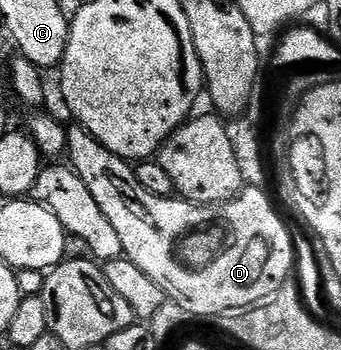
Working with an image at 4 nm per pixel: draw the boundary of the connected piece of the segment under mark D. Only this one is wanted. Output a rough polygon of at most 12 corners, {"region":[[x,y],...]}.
{"region":[[69,126],[67,162],[185,316],[271,299],[292,235],[266,190],[154,197]]}

